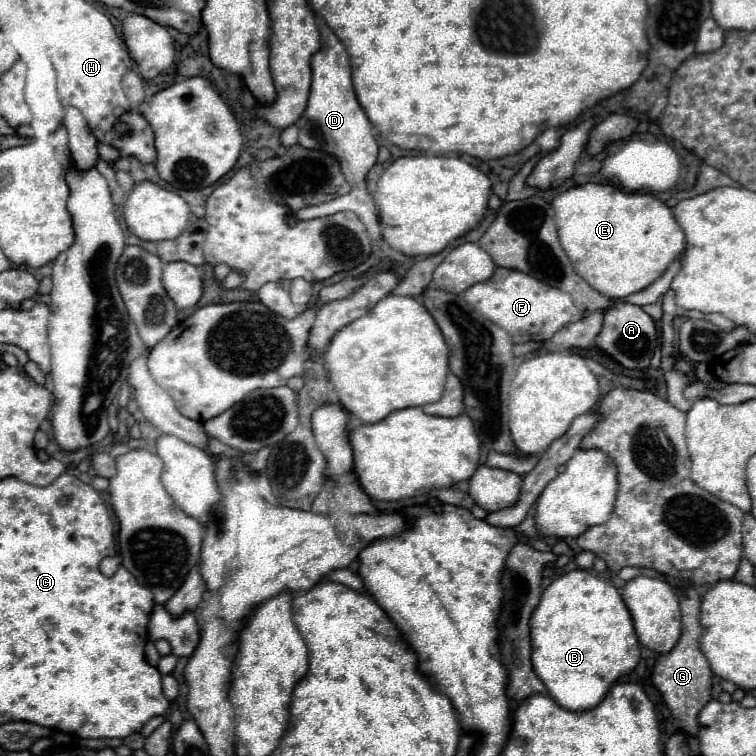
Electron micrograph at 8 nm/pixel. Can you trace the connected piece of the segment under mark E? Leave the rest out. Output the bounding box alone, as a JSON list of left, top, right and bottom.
[538,182,685,298]

